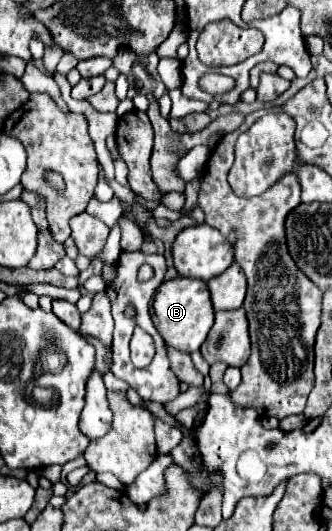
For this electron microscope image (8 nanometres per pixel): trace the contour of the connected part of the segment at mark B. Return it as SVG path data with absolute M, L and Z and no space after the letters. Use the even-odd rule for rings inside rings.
M183 276L163 282L153 298L153 324L157 326L167 346L185 354L199 350L213 326L213 306L207 284L203 280Z

